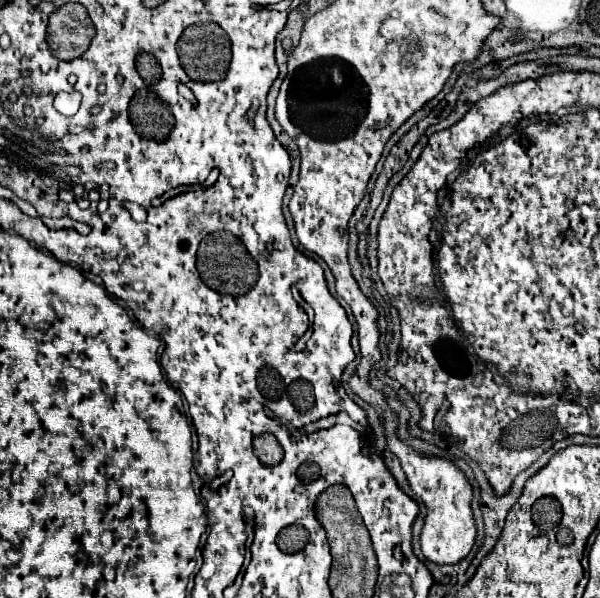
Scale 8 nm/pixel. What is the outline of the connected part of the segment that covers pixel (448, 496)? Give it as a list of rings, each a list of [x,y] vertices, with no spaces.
[[[388,432],[386,438],[388,438],[388,448],[398,456],[402,470],[408,476],[410,488],[416,492],[418,498],[422,498],[422,502],[428,508],[426,524],[420,536],[424,556],[436,564],[458,564],[462,558],[466,558],[466,554],[472,550],[476,540],[476,524],[470,506],[472,486],[468,478],[450,460],[416,452],[398,436],[394,436],[394,432]]]

